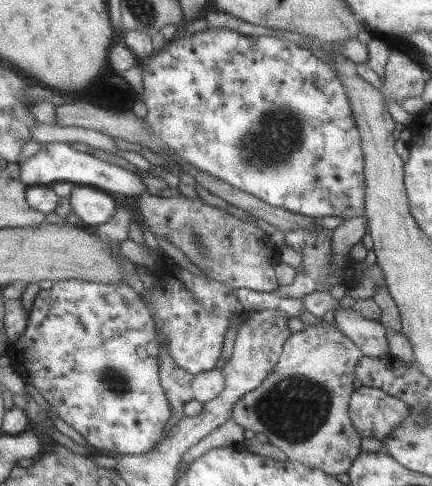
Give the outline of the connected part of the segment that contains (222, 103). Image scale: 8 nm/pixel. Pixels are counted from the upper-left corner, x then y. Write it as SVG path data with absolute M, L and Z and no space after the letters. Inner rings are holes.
M224 28L206 29L201 32L185 34L180 31L173 39L166 41L163 48L156 51L148 59L141 61L142 68L142 96L138 97L146 107L146 129L150 130L152 137L148 137L145 148L160 156L165 155L170 163L168 155L175 156L181 163L187 163L189 167L210 175L215 179L228 183L240 191L249 193L261 199L272 207L280 207L290 213L296 213L310 218L326 216L340 217L342 219L364 216L364 177L363 177L363 152L360 145L360 133L354 123L348 97L344 93L342 83L338 81L336 73L330 69L325 60L314 55L312 50L303 49L294 41L276 38L269 35L249 36ZM282 113L284 117L272 119L270 123L264 123L264 115Z

